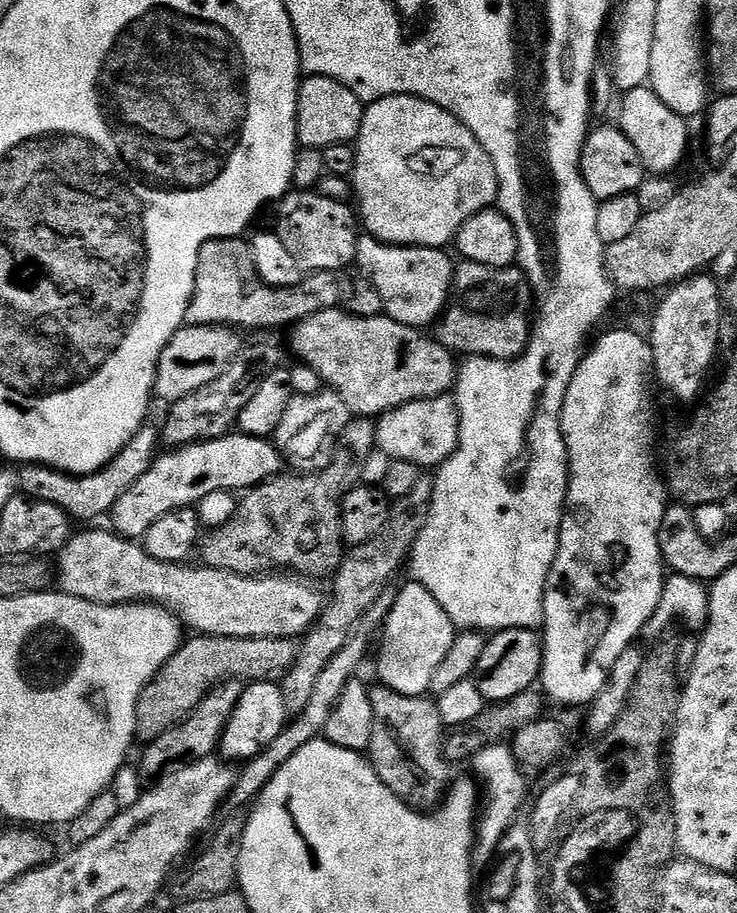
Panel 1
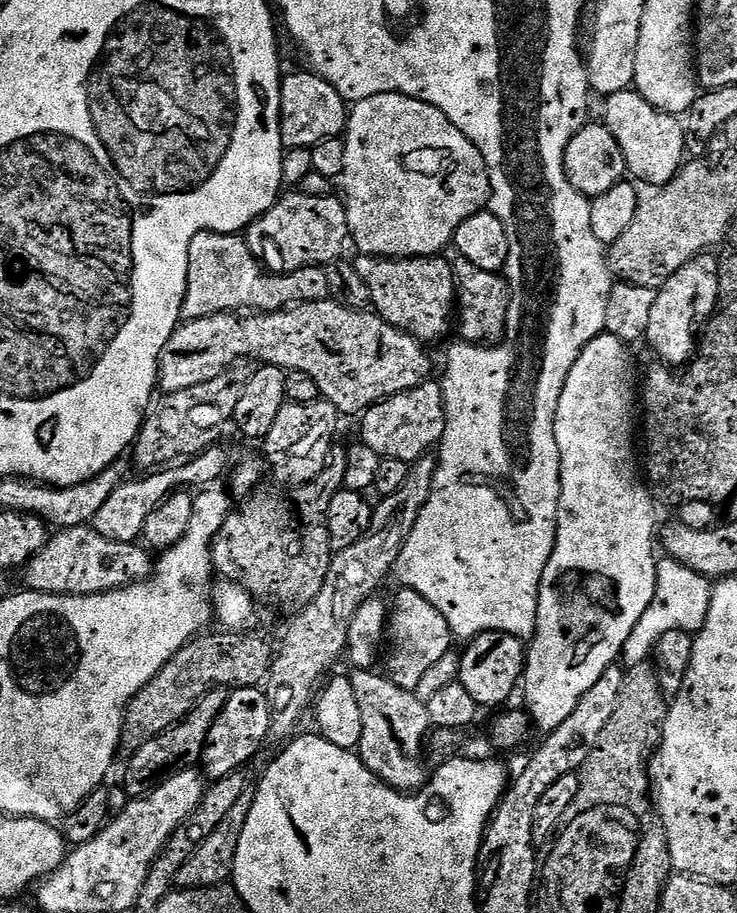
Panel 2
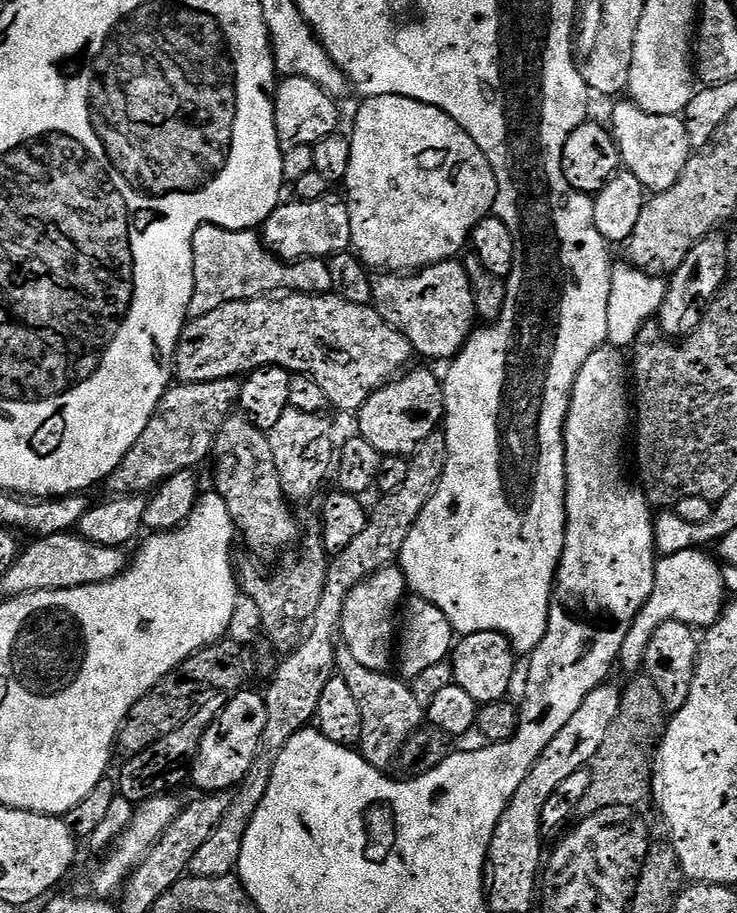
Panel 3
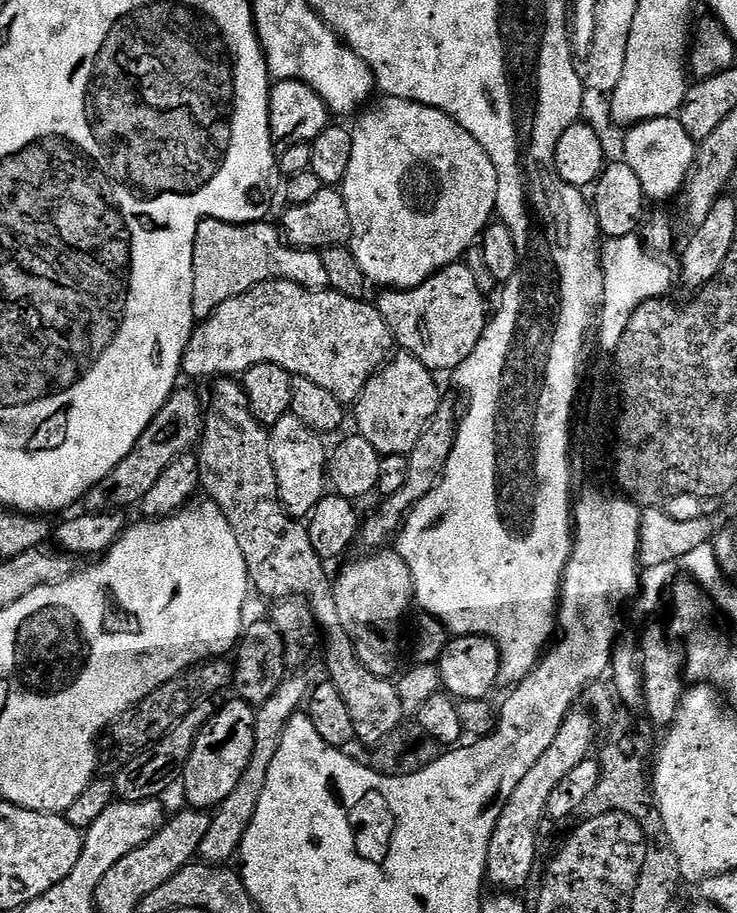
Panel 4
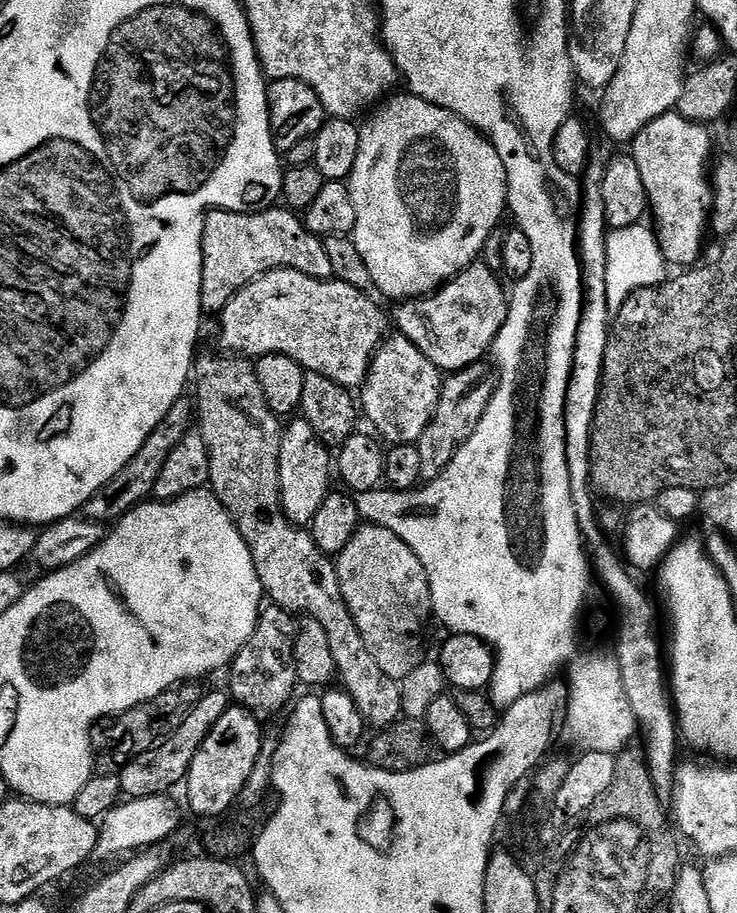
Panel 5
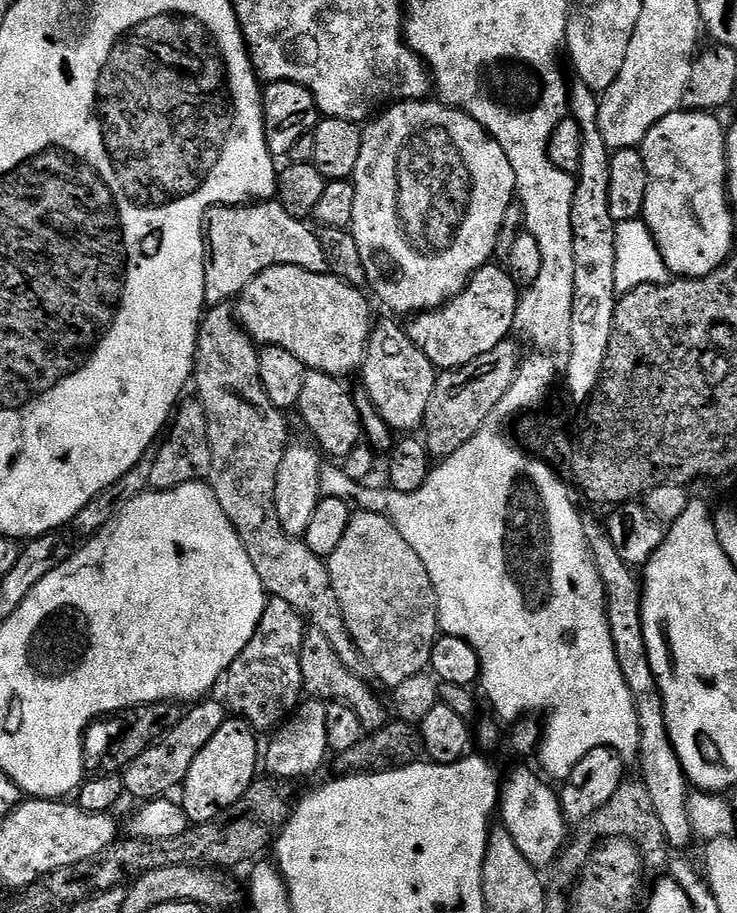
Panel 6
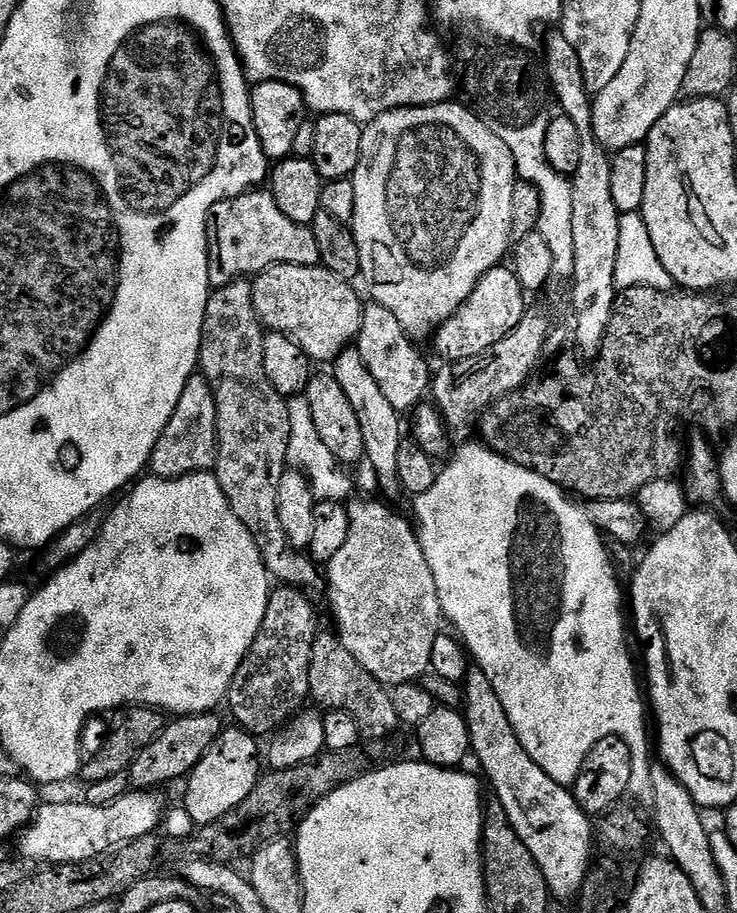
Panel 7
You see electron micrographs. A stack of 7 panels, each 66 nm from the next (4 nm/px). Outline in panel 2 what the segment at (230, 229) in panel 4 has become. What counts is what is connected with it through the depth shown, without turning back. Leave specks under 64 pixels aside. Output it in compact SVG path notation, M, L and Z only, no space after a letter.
M200 232L190 242L188 289L182 313L185 321L225 314L282 312L285 308L295 308L297 304L329 299L330 282L323 267L269 274L258 259L253 245L251 248L244 238L243 235L226 232Z

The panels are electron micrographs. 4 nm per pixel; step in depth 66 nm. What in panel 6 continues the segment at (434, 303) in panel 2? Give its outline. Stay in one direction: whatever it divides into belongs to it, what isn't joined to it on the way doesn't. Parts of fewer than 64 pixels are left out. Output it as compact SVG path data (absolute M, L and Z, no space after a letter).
M489 262L476 271L463 291L444 306L415 315L411 319L413 321L410 326L407 325L407 334L414 344L418 346L420 352L425 353L438 370L448 371L450 369L464 368L474 358L489 353L494 347L500 345L502 341L509 339L516 325L519 293L519 285L514 283L507 269L501 265L499 267L496 262Z

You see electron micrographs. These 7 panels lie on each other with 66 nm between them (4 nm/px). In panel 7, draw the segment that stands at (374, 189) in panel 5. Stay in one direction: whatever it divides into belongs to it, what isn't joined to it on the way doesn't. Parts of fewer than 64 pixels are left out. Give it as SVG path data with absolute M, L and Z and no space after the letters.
M463 103L425 104L422 108L395 108L371 121L362 134L362 154L358 166L350 177L354 186L354 218L350 225L352 236L358 246L360 255L360 276L372 287L371 299L375 303L386 306L398 322L406 330L406 334L414 342L421 342L433 335L437 328L444 324L468 298L478 282L492 268L502 264L509 255L513 243L512 211L514 210L514 186L517 182L514 158L510 154L510 146L498 138L484 120Z

